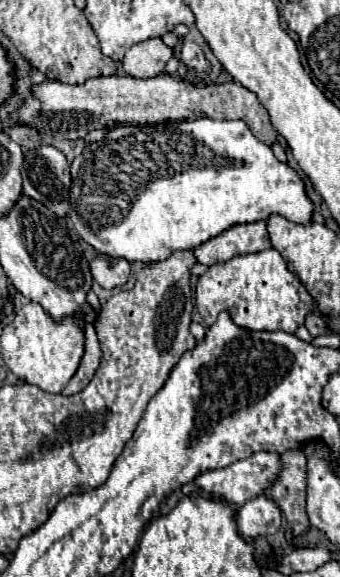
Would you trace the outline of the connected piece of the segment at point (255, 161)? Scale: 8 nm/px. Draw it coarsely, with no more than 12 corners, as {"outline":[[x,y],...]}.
{"outline":[[242,120],[120,124],[72,166],[96,252],[166,260],[234,224],[308,224]]}

